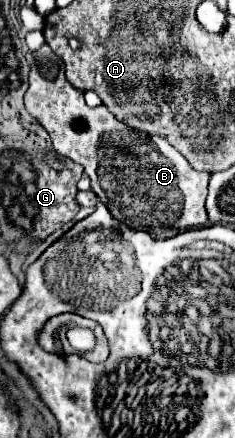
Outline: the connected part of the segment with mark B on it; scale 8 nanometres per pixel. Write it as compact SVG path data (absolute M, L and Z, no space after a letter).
M42 45L32 55L34 55L34 61L30 67L30 87L24 97L26 109L48 131L56 153L84 167L86 175L92 181L92 191L108 207L108 211L124 225L132 229L148 231L152 237L160 237L160 239L182 233L182 231L190 231L190 229L202 229L208 221L204 201L206 201L210 175L204 171L196 173L196 169L192 169L192 165L164 137L148 135L148 133L126 127L104 105L90 109L84 103L82 91L78 91L76 87L68 83L64 75L62 59L56 57L48 45Z

